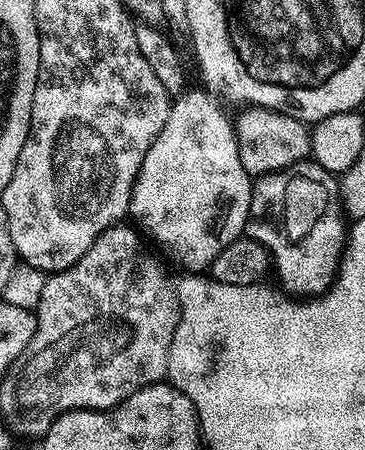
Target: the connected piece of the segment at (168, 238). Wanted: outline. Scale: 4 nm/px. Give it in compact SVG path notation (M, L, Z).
M193 88L171 103L168 122L164 122L164 130L160 130L152 142L138 171L138 181L130 196L129 215L132 220L134 216L133 223L147 237L150 235L182 270L202 274L224 246L243 235L246 219L250 216L252 178L244 170L244 162L240 162L238 133L232 120L226 117L216 97L209 96L202 88Z

